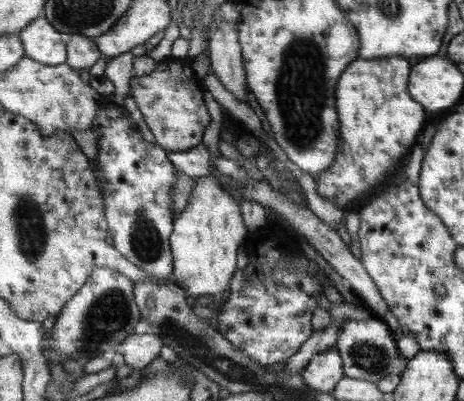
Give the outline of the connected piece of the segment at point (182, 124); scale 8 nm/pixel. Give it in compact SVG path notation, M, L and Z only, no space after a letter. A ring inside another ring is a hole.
M169 58L156 63L154 70L146 76L133 75L128 80L128 91L148 130L153 134L155 144L168 152L184 152L201 143L202 132L210 122L210 116L202 102L202 92L194 82L194 74L184 66L184 62Z

